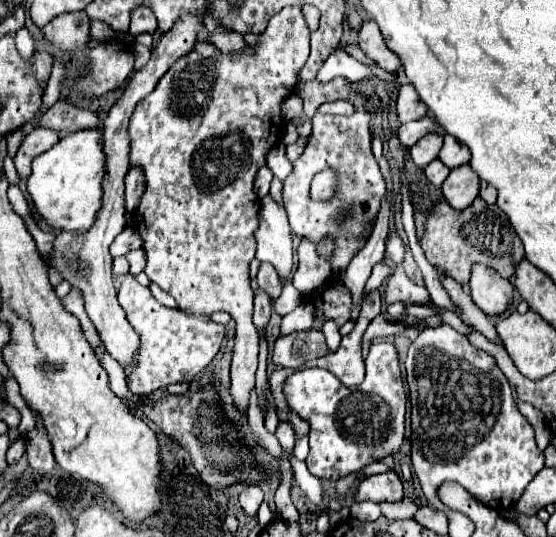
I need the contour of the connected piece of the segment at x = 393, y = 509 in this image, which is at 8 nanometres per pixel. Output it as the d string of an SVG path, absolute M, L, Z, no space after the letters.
M405 496L403 500L399 500L395 504L383 502L381 504L381 510L383 510L383 516L393 518L393 520L399 520L399 518L413 518L415 512L419 510L419 506L417 506L415 500L411 500L409 496Z

